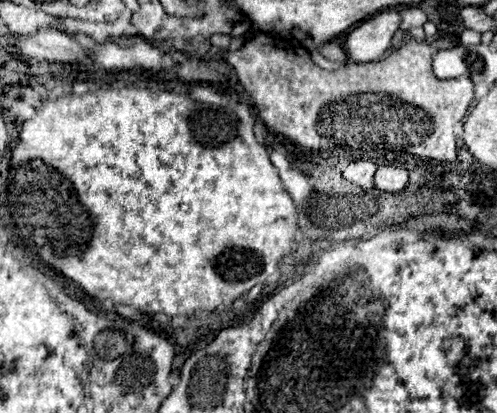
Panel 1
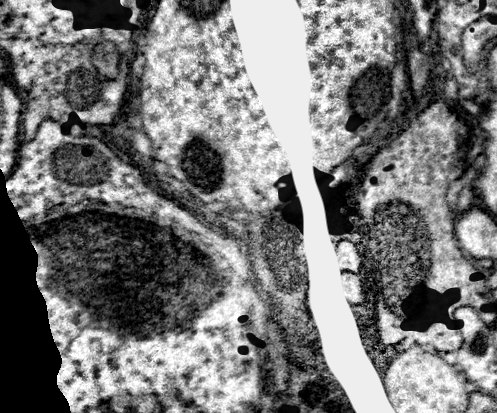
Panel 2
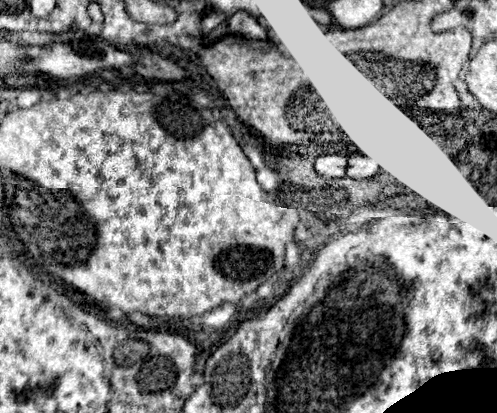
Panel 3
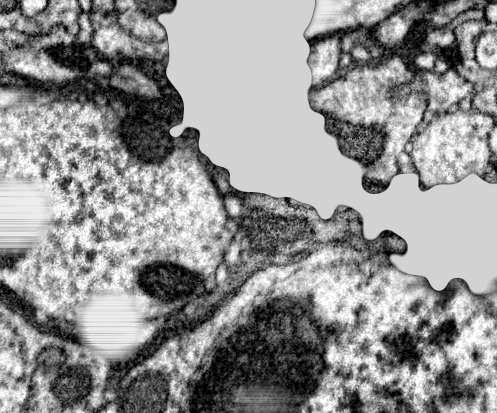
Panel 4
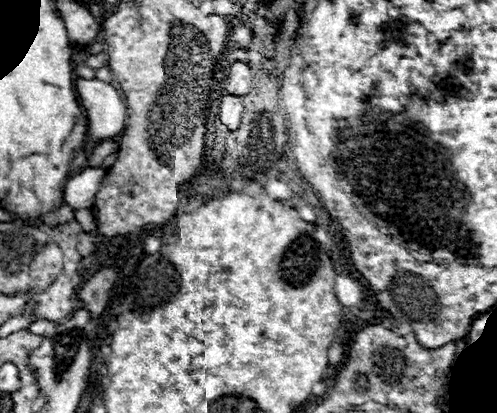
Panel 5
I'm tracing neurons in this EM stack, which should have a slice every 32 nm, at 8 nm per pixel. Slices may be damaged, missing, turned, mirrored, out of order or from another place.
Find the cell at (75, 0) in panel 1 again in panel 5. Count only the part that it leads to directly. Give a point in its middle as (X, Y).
(7, 379)

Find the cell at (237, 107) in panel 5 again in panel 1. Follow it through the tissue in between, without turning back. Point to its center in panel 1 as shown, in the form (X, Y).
(362, 173)

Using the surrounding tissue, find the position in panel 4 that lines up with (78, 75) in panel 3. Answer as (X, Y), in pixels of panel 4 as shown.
(59, 82)

